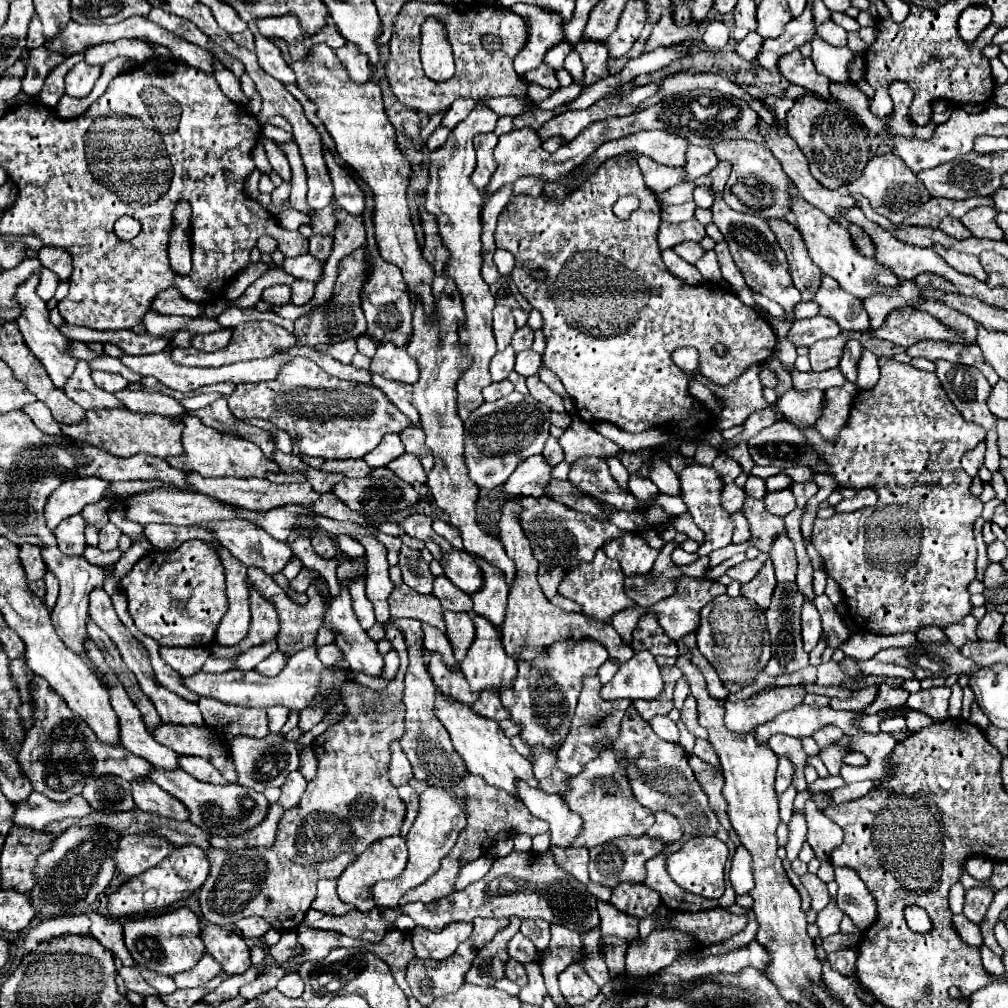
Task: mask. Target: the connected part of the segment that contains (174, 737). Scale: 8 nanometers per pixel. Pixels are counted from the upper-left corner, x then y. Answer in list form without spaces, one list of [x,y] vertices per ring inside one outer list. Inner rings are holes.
[[[160,725],[154,733],[156,741],[174,749],[178,755],[196,755],[210,761],[228,783],[236,783],[236,771],[224,745],[214,739],[212,729],[206,725],[200,729],[182,725]]]

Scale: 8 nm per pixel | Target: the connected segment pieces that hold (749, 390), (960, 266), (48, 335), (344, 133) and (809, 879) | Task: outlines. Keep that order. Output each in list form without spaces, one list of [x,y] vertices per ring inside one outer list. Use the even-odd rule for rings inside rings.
[[[754,365],[752,369],[748,369],[748,373],[744,373],[744,377],[738,377],[732,385],[726,387],[712,385],[712,381],[704,381],[704,385],[708,385],[714,391],[714,395],[724,399],[726,403],[726,407],[716,419],[718,431],[730,429],[734,425],[742,425],[752,411],[770,407],[770,403],[762,395],[762,383],[758,373],[760,373],[760,365]]]
[[[934,245],[932,247],[950,267],[954,267],[956,271],[960,273],[966,273],[966,275],[974,275],[976,279],[980,281],[986,281],[986,273],[978,261],[976,255],[968,255],[968,253],[958,253],[958,251],[952,251],[952,249],[944,249],[942,245]]]
[[[32,273],[24,283],[20,283],[20,285],[16,287],[16,303],[18,303],[20,311],[22,311],[22,315],[16,319],[16,323],[18,323],[18,329],[20,329],[20,333],[22,333],[24,343],[28,345],[28,349],[42,361],[42,365],[46,367],[46,371],[48,371],[52,383],[54,383],[58,389],[62,389],[64,381],[68,381],[68,377],[72,375],[72,369],[74,369],[76,363],[66,357],[66,355],[68,355],[66,345],[70,343],[70,339],[64,337],[64,335],[60,333],[60,329],[50,323],[50,319],[48,319],[48,307],[46,307],[46,303],[36,295],[38,281],[40,281],[40,273]]]
[[[278,39],[274,45],[282,51],[282,57],[296,73],[296,85],[304,91],[318,107],[318,119],[326,125],[328,133],[336,141],[338,155],[370,185],[376,201],[374,211],[374,227],[376,239],[380,245],[380,253],[386,261],[398,265],[404,273],[408,289],[420,297],[422,307],[428,315],[434,313],[434,297],[432,297],[432,277],[434,269],[422,257],[422,249],[416,241],[416,233],[410,221],[410,209],[406,201],[406,187],[410,179],[410,163],[404,159],[396,145],[394,127],[386,117],[382,105],[380,87],[372,81],[356,83],[350,79],[344,65],[338,61],[336,51],[326,43],[312,45],[308,55],[300,61],[292,61],[288,53],[288,45]]]
[[[812,873],[802,875],[800,881],[802,881],[802,885],[806,887],[806,891],[810,893],[812,909],[814,909],[814,911],[822,911],[822,909],[826,907],[828,899],[830,899],[830,897],[828,897],[828,891],[826,891],[826,883],[820,881],[820,879],[818,879],[816,875],[812,875]]]

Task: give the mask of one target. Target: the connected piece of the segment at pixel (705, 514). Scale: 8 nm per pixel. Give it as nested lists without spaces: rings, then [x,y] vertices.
[[[692,463],[688,465],[680,475],[680,483],[682,483],[682,499],[688,505],[688,511],[694,519],[694,523],[704,531],[706,535],[706,543],[696,551],[698,557],[706,557],[710,551],[726,547],[732,543],[732,531],[734,531],[734,521],[732,521],[732,513],[728,513],[722,507],[722,489],[724,489],[724,481],[718,475],[718,471],[714,467],[708,465],[698,465]]]

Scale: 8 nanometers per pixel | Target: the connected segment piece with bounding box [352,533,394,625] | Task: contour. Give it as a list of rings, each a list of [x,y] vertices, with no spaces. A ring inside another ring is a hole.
[[[352,535],[354,539],[358,539],[364,549],[366,549],[366,557],[368,557],[368,573],[366,573],[366,595],[372,601],[374,609],[376,609],[376,621],[378,623],[388,623],[390,621],[390,613],[388,613],[388,597],[394,589],[390,577],[388,577],[388,561],[386,561],[386,547],[374,537],[374,535]]]

